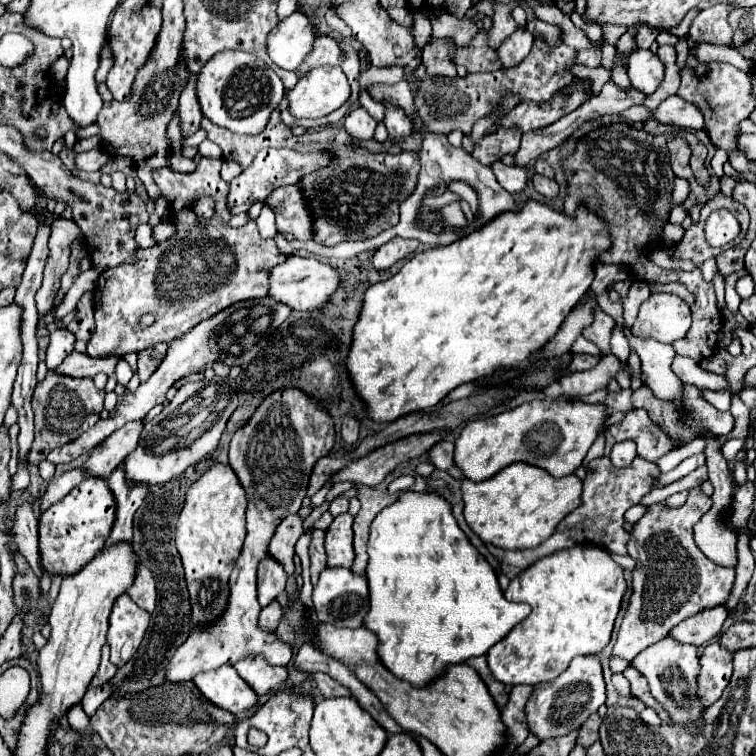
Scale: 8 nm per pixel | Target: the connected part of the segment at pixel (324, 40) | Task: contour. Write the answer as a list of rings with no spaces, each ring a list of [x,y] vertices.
[[[331,35],[319,36],[313,47],[313,53],[309,55],[309,59],[303,63],[303,67],[297,71],[297,75],[305,75],[307,71],[311,71],[313,67],[319,67],[319,65],[335,65],[339,67],[343,61],[347,59],[345,51],[341,49],[339,41]]]

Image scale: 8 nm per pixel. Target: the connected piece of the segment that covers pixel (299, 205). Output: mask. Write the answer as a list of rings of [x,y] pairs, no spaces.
[[[299,185],[277,187],[269,199],[265,199],[277,215],[277,231],[291,233],[299,241],[313,239],[313,213],[309,211],[309,201]]]

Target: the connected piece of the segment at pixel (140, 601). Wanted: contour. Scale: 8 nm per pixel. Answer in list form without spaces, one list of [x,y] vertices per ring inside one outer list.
[[[139,567],[137,569],[137,577],[135,583],[129,587],[127,595],[145,611],[153,613],[155,603],[157,603],[157,587],[155,587],[155,579],[151,575],[151,571],[147,567]]]

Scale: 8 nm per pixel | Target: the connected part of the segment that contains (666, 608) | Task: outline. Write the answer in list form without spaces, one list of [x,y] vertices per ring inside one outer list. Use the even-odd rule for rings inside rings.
[[[689,491],[683,507],[669,509],[663,503],[651,505],[647,513],[635,523],[629,555],[637,561],[633,569],[633,595],[629,609],[619,627],[619,637],[613,647],[613,657],[635,659],[645,647],[661,641],[671,627],[683,619],[715,605],[723,605],[731,593],[735,571],[709,563],[693,541],[693,525],[711,507],[711,499],[699,491]]]

